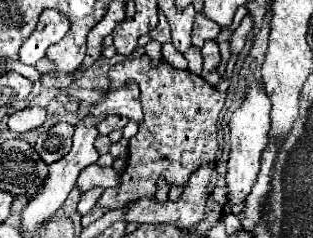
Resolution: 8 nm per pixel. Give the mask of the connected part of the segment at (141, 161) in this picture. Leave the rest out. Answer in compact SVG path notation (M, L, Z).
M147 54L111 66L109 82L111 90L131 82L139 86L143 122L139 124L139 132L129 140L127 166L119 186L103 190L97 208L115 210L139 198L155 198L159 178L169 186L185 186L197 168L217 160L217 118L225 102L225 92L209 86L201 76L195 76L189 70L173 68L165 58L159 58L155 66Z

